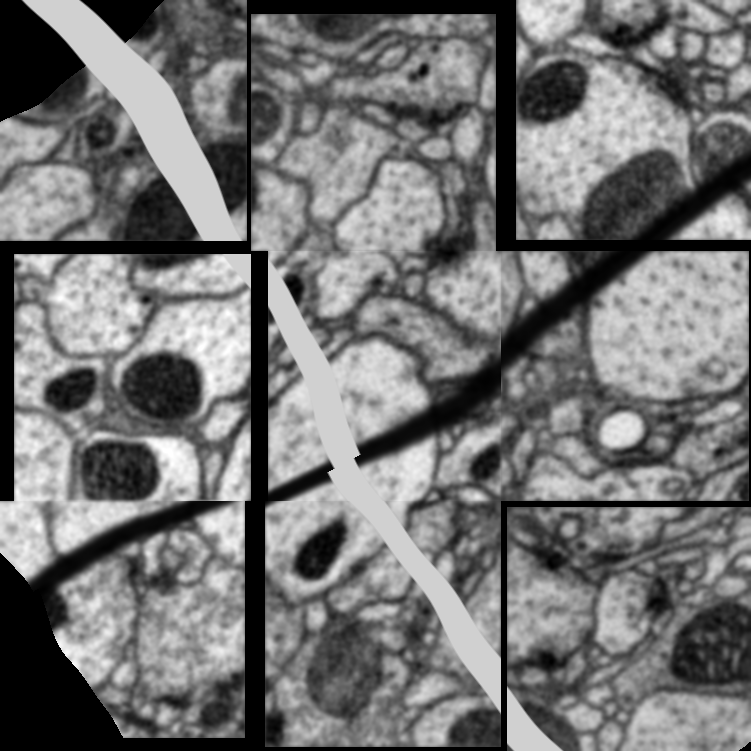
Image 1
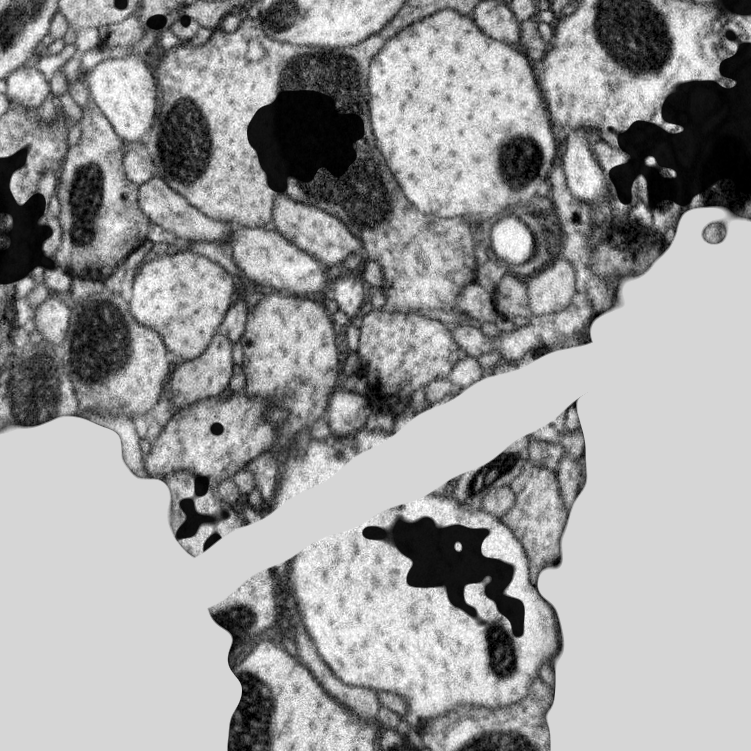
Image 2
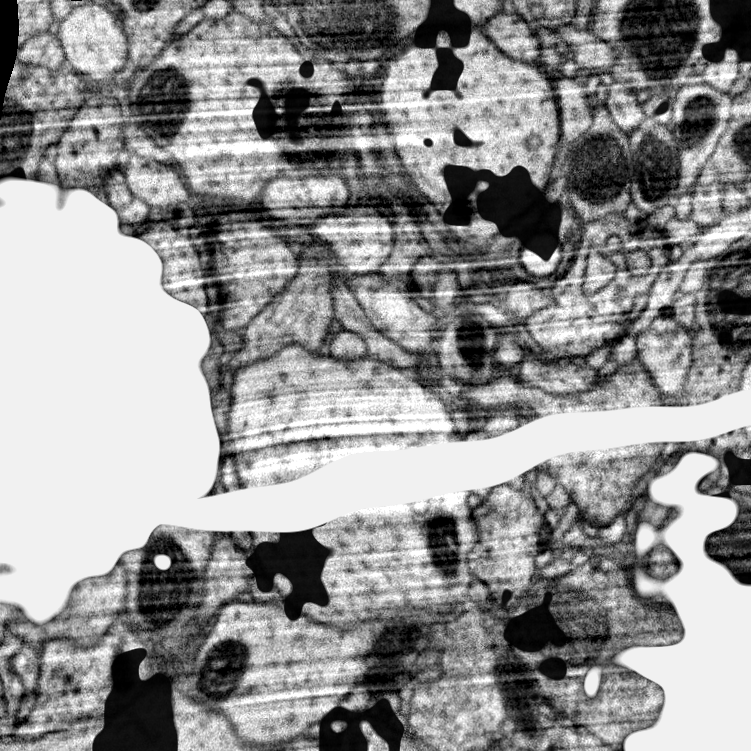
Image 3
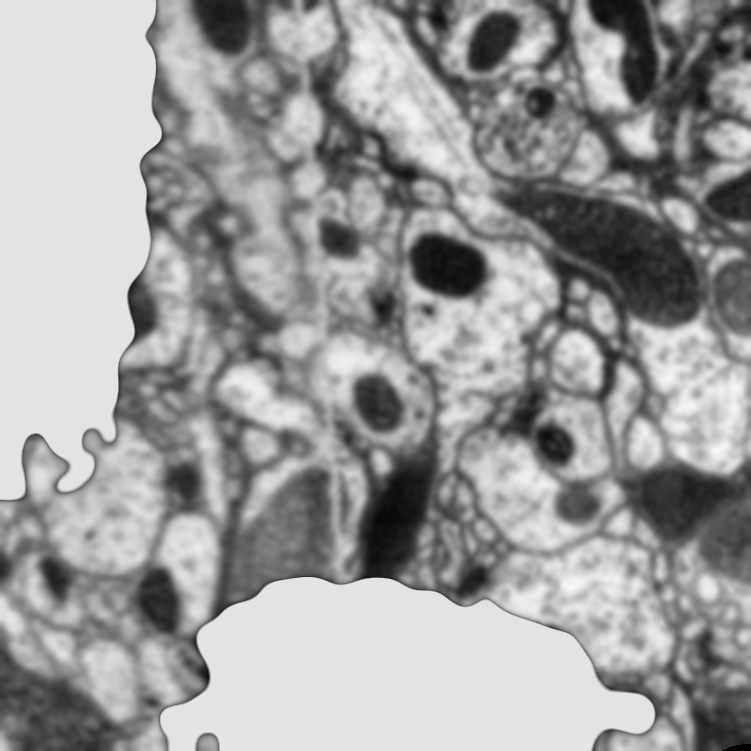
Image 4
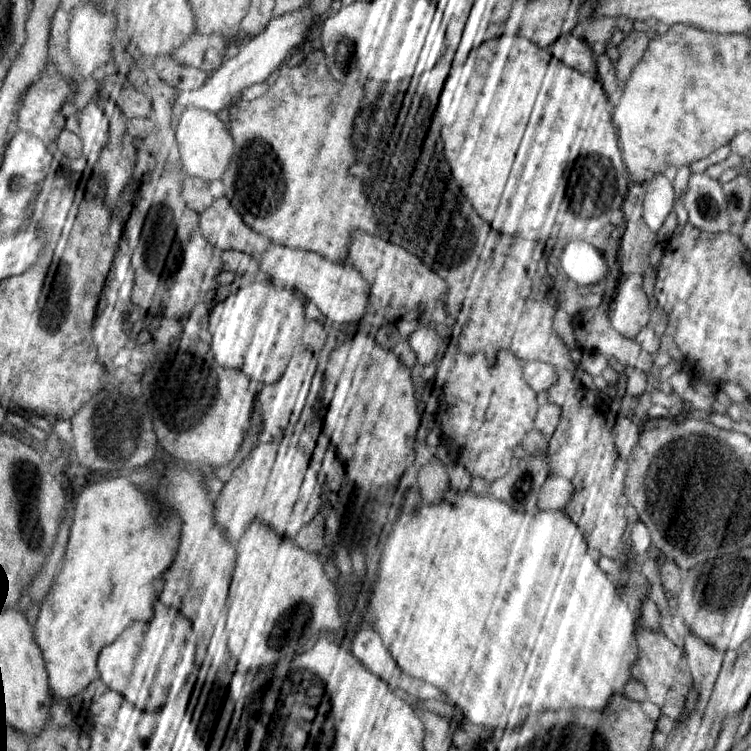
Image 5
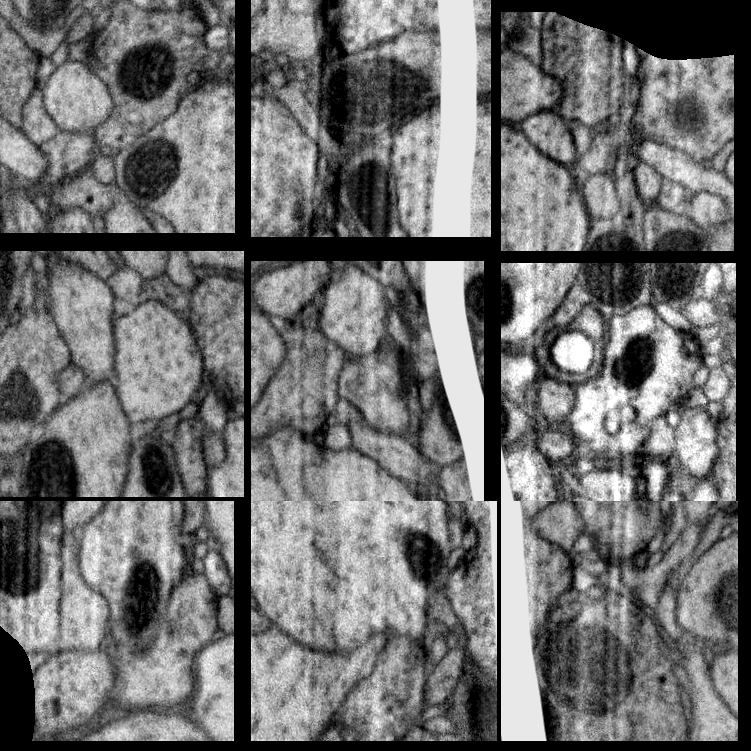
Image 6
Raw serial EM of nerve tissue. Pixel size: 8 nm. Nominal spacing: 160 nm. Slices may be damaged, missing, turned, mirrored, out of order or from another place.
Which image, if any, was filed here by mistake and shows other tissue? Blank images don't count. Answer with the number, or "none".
4

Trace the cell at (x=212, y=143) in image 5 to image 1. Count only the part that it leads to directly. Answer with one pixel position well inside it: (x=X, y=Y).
(x=548, y=1)

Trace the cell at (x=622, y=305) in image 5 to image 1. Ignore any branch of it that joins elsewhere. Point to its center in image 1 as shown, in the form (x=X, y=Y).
(x=574, y=451)

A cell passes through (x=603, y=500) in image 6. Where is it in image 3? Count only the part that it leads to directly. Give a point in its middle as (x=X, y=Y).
(x=570, y=380)

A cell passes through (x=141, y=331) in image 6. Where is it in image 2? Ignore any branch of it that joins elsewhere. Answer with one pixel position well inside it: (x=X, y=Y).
(x=184, y=297)

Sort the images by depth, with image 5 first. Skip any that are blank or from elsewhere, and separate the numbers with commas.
5, 2, 1, 3, 6

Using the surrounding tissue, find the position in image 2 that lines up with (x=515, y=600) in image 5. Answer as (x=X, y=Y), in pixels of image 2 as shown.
(x=457, y=620)

